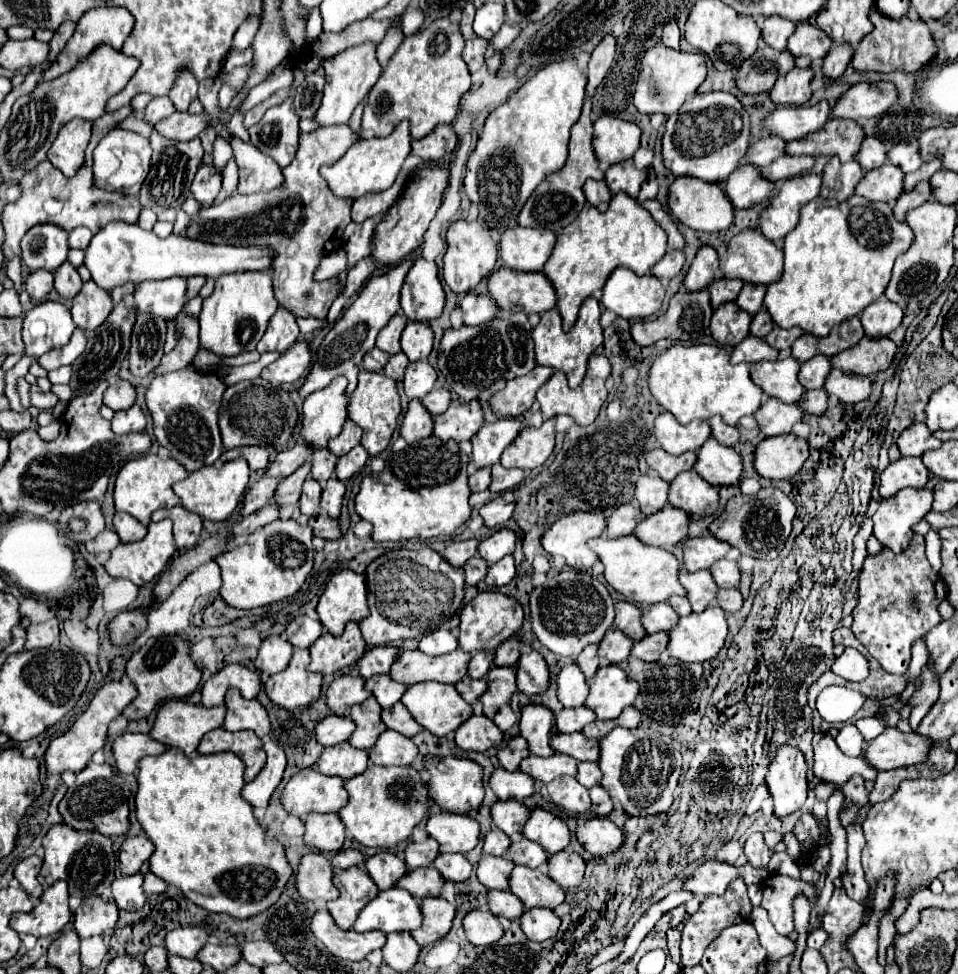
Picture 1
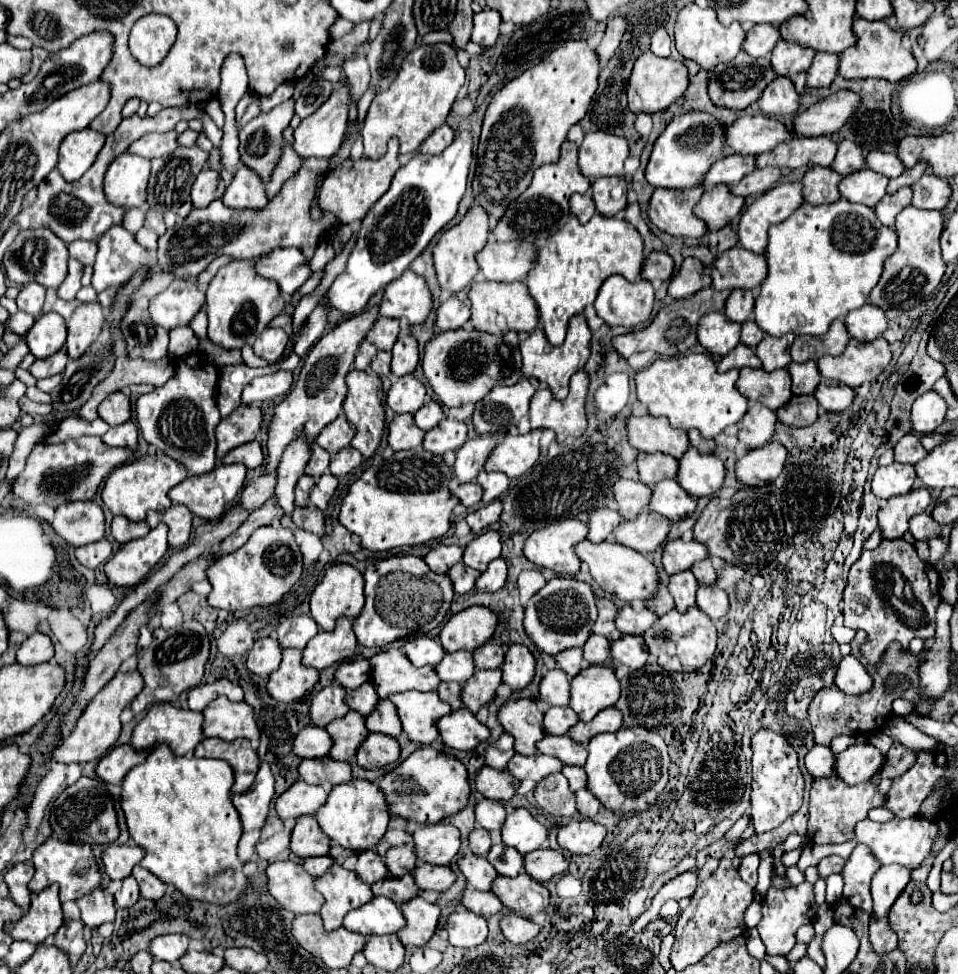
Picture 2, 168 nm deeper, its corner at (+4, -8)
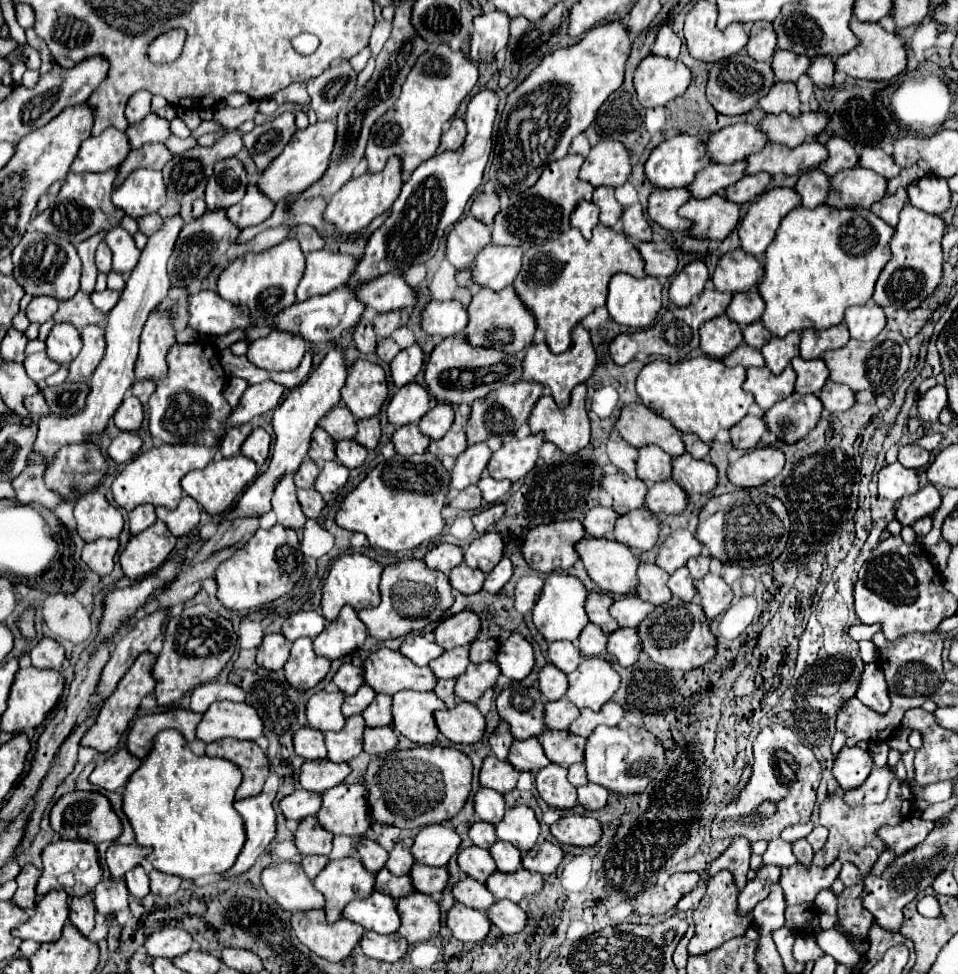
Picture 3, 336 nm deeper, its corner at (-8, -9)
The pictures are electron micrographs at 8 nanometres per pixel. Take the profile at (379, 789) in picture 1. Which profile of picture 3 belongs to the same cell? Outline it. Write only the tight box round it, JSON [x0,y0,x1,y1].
[318,783,370,837]

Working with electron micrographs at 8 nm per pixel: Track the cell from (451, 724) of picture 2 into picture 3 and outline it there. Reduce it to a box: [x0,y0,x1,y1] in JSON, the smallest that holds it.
[434,701,484,743]

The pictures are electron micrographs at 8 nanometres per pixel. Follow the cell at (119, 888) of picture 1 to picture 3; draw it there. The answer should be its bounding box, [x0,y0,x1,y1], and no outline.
[124,865,150,897]

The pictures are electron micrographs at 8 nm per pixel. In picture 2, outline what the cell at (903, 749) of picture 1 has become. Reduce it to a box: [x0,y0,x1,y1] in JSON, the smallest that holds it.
[836,744,884,784]

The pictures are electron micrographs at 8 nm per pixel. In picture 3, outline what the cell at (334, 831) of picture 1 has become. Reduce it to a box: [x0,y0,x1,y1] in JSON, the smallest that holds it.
[294,817,332,855]

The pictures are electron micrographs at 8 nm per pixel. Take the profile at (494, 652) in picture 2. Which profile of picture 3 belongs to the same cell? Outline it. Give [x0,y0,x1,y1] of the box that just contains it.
[470,639,498,663]

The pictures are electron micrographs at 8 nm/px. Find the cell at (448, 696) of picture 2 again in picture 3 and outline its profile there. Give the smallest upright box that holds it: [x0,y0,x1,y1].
[436,679,456,707]

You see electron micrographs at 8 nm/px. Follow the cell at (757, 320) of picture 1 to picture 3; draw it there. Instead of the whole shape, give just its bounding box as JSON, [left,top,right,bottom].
[742,321,772,349]

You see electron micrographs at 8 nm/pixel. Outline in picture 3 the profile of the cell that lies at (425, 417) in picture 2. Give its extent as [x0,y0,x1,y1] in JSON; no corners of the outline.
[418,403,454,441]

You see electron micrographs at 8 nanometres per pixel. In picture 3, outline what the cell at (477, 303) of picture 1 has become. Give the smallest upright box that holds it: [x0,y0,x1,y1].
[420,301,468,337]

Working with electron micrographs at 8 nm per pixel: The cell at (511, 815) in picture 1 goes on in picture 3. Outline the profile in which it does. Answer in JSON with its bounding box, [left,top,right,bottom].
[474,787,506,823]

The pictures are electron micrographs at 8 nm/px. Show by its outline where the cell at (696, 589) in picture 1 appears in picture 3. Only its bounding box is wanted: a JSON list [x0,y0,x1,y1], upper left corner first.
[668,569,696,601]

